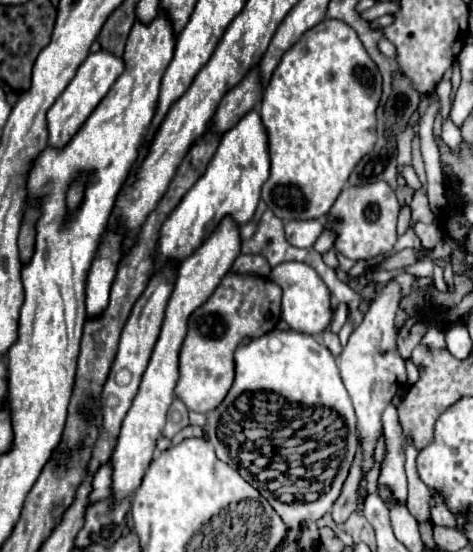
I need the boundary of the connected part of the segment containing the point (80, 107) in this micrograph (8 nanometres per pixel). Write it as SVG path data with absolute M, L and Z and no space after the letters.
M98 50L94 54L88 54L88 58L78 66L76 76L70 80L70 84L66 86L66 90L62 92L62 96L54 102L54 106L48 110L46 114L46 122L48 122L48 144L52 148L64 148L74 134L78 132L78 128L82 128L82 124L88 120L88 116L94 112L94 108L100 104L100 100L108 94L110 86L114 84L114 80L124 72L124 62L122 58L116 58L110 52Z

